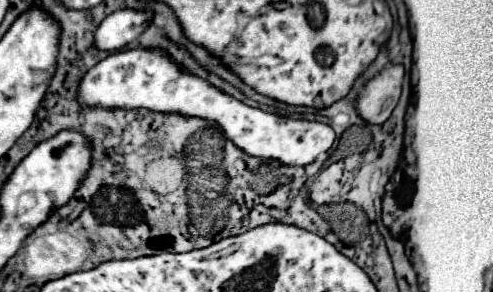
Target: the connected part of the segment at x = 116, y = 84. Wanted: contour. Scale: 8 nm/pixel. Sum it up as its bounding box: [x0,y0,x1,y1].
[79,48,335,166]

